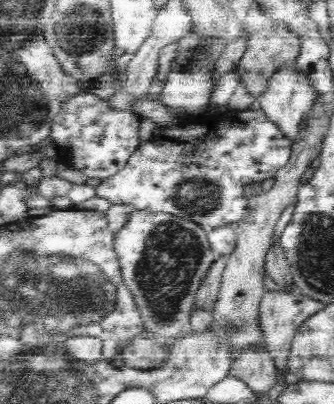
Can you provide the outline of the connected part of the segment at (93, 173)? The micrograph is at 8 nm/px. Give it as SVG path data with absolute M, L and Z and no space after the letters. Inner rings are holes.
M69 91L52 116L48 142L54 145L55 161L76 169L87 178L107 179L123 169L124 163L141 141L141 119L144 116L113 106L111 99L103 99L95 93Z

